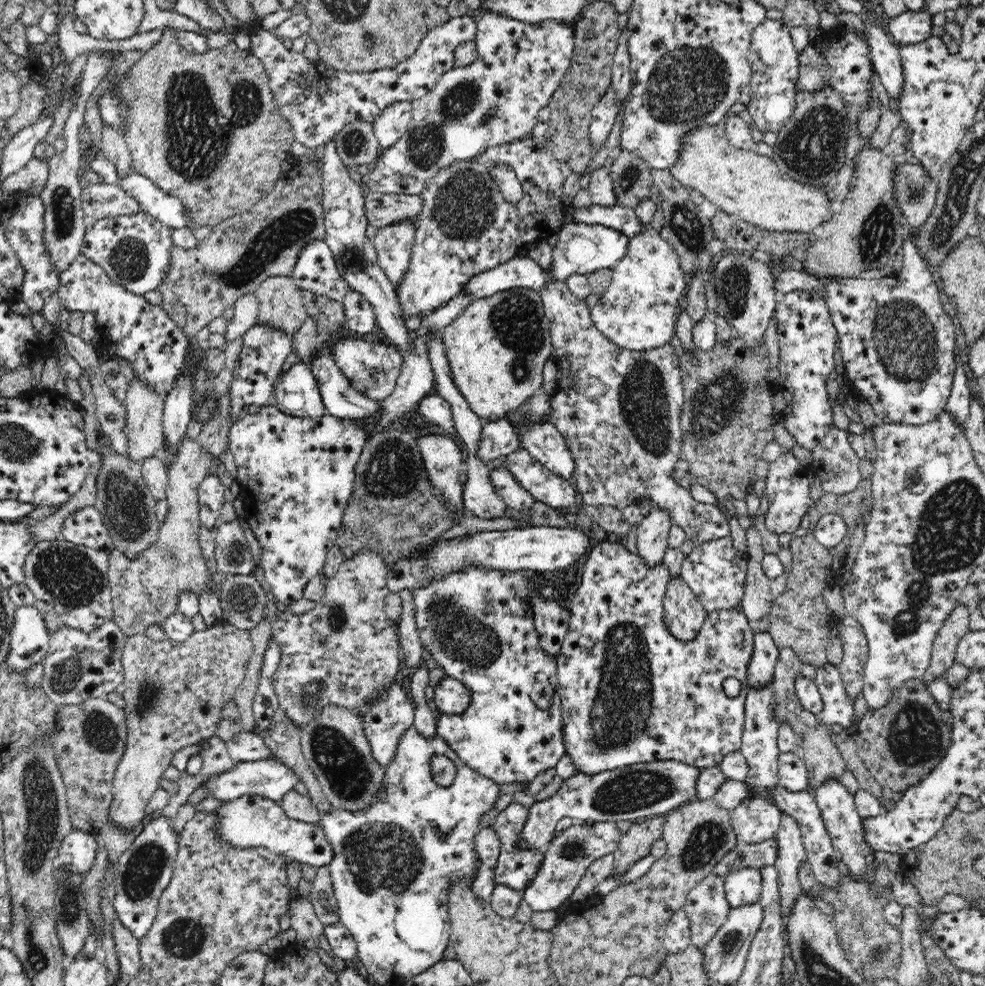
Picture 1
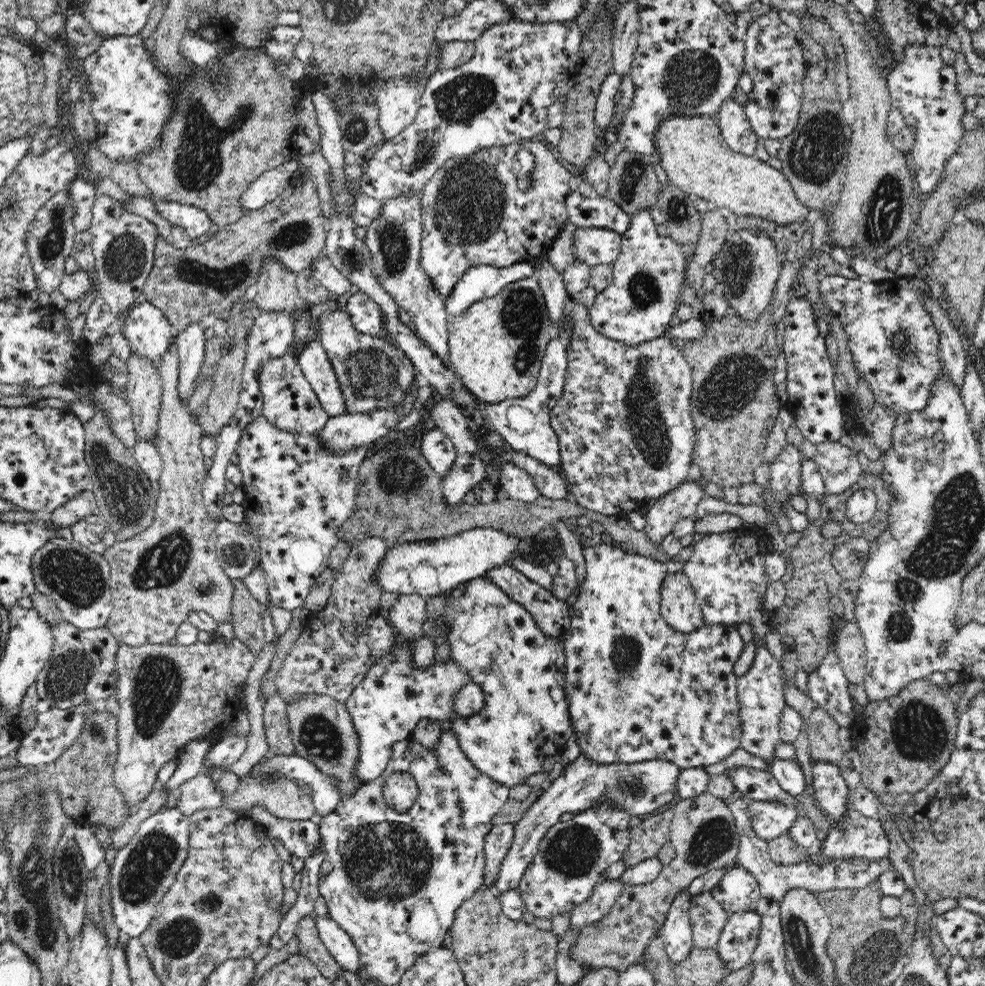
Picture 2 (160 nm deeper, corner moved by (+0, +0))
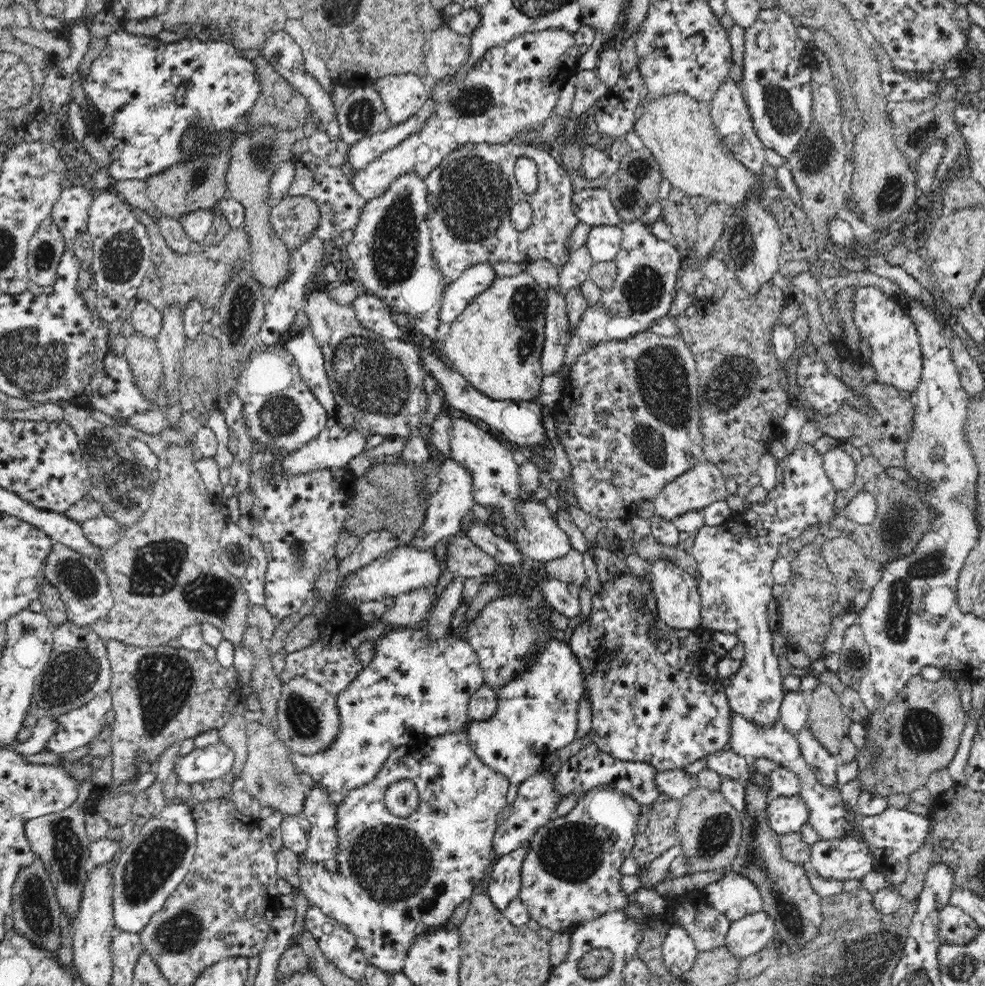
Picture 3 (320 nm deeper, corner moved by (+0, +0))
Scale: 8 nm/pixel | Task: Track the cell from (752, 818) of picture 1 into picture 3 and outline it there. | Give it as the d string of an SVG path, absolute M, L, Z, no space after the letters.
M800 794L791 797L773 795L767 806L769 825L780 836L801 832L802 826L809 822L809 812Z

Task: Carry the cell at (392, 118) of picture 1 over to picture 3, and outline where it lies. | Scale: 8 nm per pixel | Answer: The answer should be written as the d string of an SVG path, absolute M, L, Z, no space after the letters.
M414 73L388 75L374 82L392 123L404 122L428 98L430 81Z

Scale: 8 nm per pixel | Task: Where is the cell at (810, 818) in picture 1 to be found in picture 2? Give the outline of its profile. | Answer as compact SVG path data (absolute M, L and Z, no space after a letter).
M736 766L726 770L726 776L734 783L734 788L750 797L751 801L782 802L788 806L796 806L794 797L778 785L774 775L749 766Z

